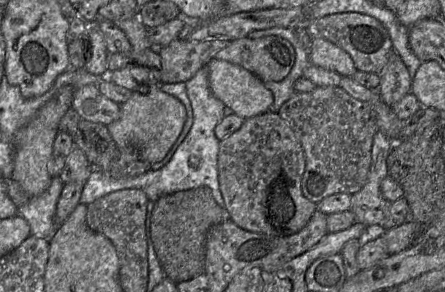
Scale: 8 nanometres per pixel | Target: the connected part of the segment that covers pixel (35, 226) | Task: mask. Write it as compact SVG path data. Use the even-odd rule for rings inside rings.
M59 175L53 177L48 189L17 207L17 215L28 222L31 235L49 241L56 232L55 211L64 185Z

